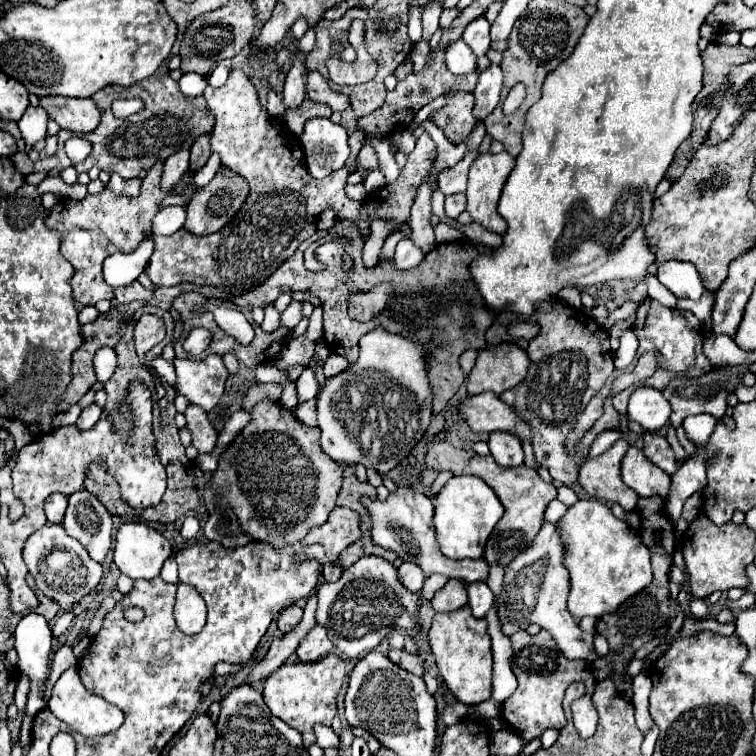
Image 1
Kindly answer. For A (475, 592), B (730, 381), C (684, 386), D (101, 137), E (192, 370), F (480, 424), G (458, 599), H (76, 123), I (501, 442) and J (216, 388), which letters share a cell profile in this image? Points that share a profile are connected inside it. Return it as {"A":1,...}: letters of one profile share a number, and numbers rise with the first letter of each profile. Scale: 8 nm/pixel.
{"A":1,"B":2,"C":2,"D":3,"E":4,"F":5,"G":6,"H":7,"I":8,"J":4}

